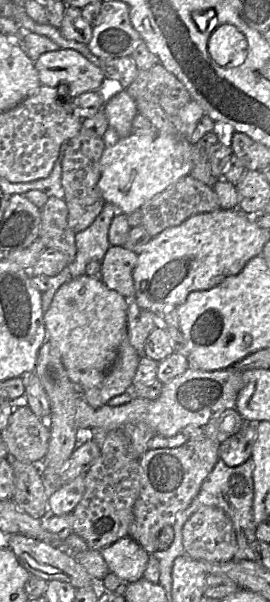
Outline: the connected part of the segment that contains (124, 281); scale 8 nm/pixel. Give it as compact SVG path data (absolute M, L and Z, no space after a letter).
M110 246L101 265L101 280L110 289L117 291L128 300L135 295L133 271L138 254L123 246Z

